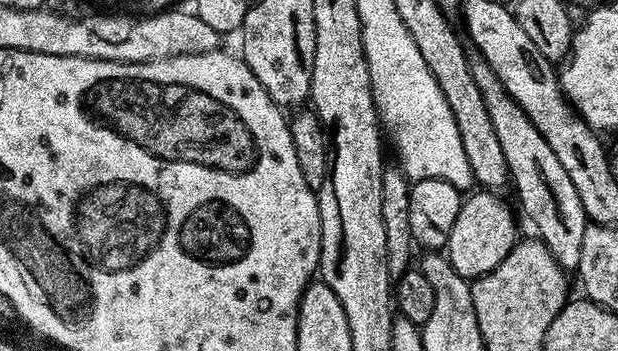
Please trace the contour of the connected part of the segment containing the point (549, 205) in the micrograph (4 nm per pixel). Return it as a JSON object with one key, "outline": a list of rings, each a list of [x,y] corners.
{"outline":[[[481,58],[471,60],[471,73],[477,82],[477,90],[485,100],[485,110],[489,112],[489,119],[493,122],[493,131],[501,141],[501,151],[505,153],[505,162],[509,173],[510,183],[515,184],[515,192],[519,195],[519,204],[525,215],[531,219],[536,228],[538,239],[557,258],[563,271],[571,274],[576,271],[581,262],[581,238],[588,226],[588,218],[581,206],[581,198],[577,198],[577,190],[569,174],[565,174],[565,166],[553,150],[549,150],[549,142],[533,126],[533,122],[525,114],[525,110],[505,90],[501,78]]]}

